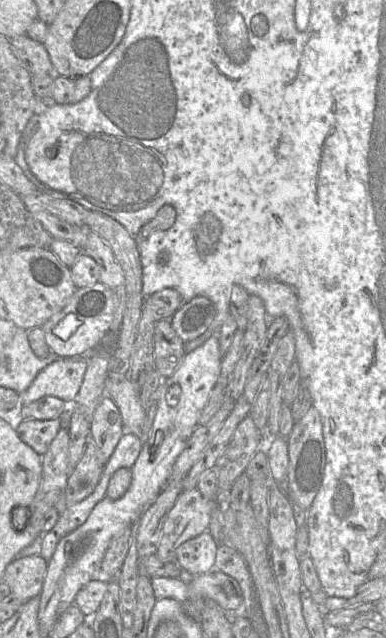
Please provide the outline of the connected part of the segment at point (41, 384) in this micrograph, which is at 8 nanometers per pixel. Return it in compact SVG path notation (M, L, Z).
M55 362L48 364L42 371L40 371L31 385L20 394L20 404L29 404L44 396L54 396L62 399L64 402L75 402L80 387L88 367L88 362L82 363L79 368L75 366L55 366Z

